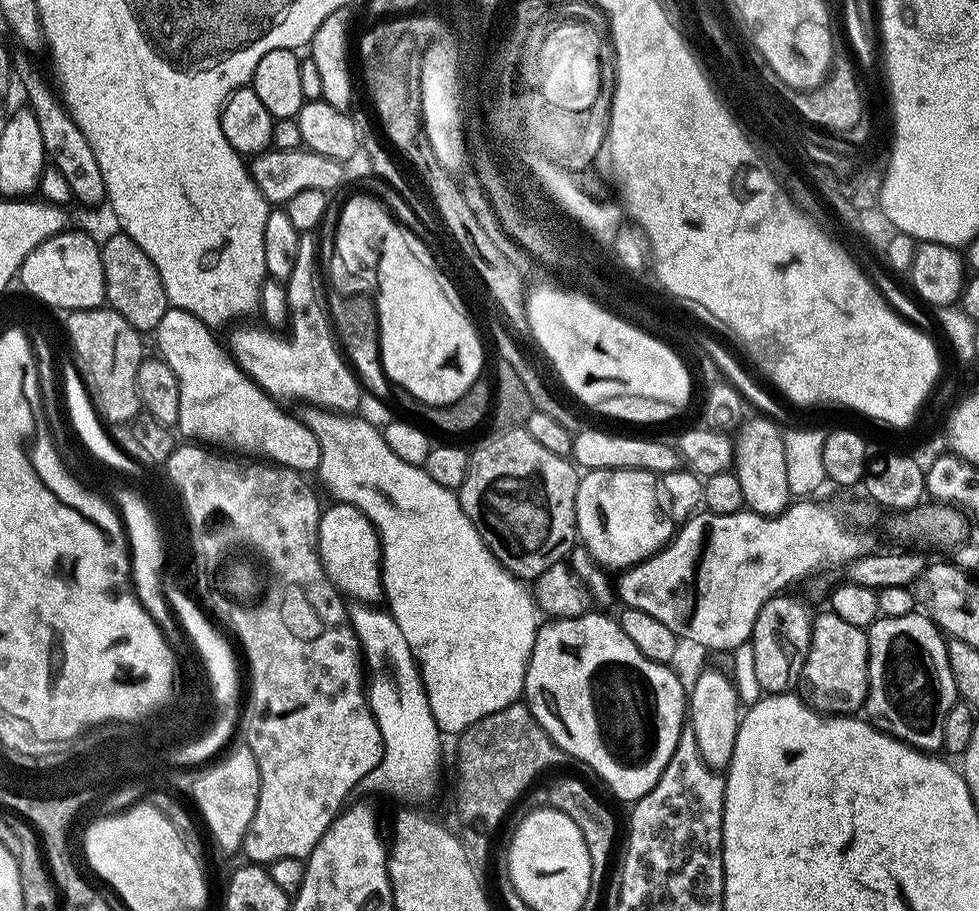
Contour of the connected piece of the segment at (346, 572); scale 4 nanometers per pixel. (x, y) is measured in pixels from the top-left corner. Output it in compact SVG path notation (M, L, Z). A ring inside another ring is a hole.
M332 502L320 513L318 530L316 531L316 547L320 563L324 566L325 574L331 578L332 583L340 589L345 597L353 596L356 602L376 602L382 596L382 553L380 551L380 535L376 527L353 504Z

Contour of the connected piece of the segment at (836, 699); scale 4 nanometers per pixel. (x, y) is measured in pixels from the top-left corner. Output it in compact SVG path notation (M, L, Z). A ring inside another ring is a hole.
M825 610L817 615L812 622L812 633L808 651L803 653L804 680L816 692L828 696L827 711L838 714L843 711L843 704L860 707L866 694L870 692L870 676L868 680L868 668L870 672L870 660L868 664L867 633L858 627L850 626L842 618L838 618L836 612Z

